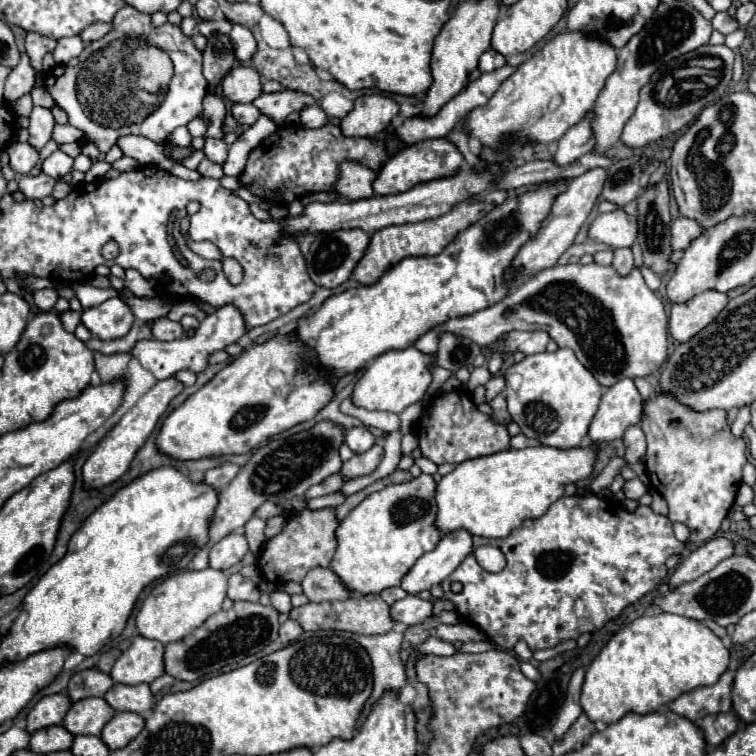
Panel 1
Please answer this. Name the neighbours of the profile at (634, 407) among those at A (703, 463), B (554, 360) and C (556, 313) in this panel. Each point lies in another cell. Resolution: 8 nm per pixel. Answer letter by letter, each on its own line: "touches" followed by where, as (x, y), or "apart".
A: touches (641, 412)
B: touches (592, 418)
C: touches (618, 381)

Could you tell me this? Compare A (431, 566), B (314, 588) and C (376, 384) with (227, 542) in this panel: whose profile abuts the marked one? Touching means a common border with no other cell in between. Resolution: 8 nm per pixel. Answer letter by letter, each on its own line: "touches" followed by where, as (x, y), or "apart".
A: apart
B: apart
C: apart

